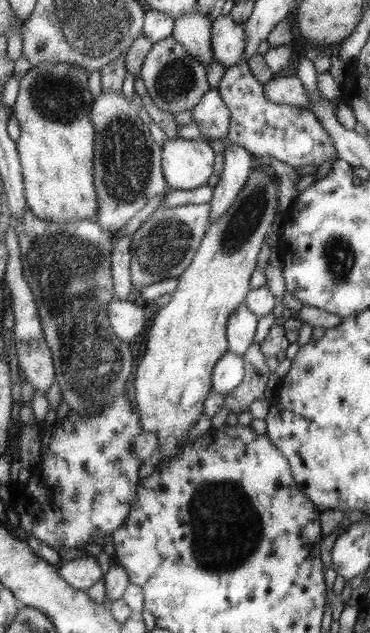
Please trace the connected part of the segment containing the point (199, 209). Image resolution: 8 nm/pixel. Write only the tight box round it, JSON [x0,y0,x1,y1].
[130,204,211,292]

